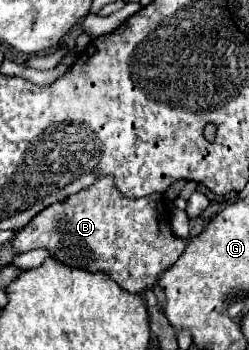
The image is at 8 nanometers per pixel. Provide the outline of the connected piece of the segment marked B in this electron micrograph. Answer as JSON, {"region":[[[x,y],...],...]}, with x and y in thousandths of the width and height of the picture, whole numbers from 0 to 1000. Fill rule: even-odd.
{"region":[[[430,503],[245,577],[213,577],[84,663],[68,663],[68,720],[149,709],[205,714],[221,743],[245,754],[430,783],[478,811],[478,823],[566,840],[574,829],[614,823],[639,783],[727,731],[743,714],[743,686],[695,674],[687,611],[647,554],[542,571],[502,566],[486,549],[470,549],[454,509]]]}

